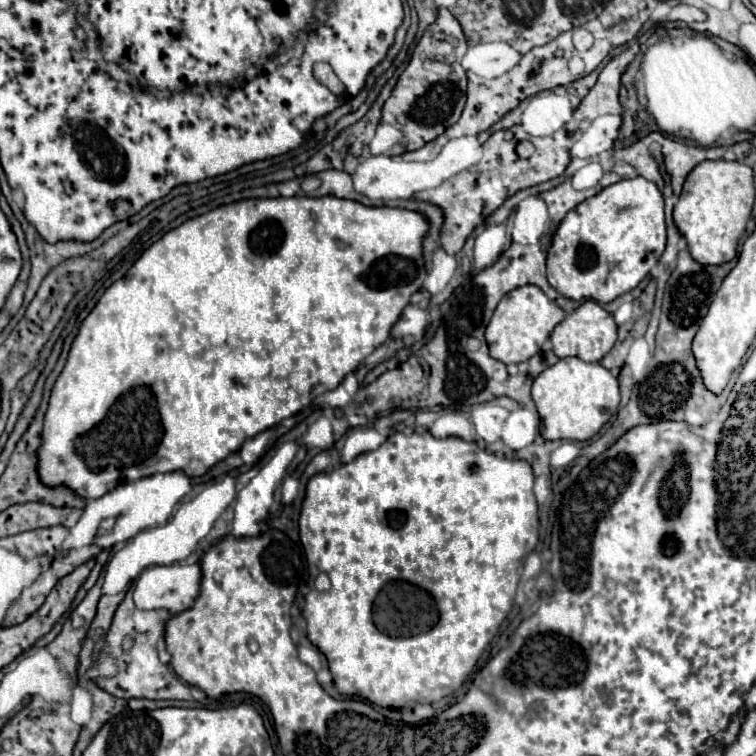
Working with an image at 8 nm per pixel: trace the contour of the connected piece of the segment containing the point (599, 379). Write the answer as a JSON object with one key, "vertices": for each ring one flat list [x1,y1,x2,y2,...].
{"vertices":[[563,358,533,380,533,402,541,416,545,440,589,440,619,408,617,378,601,364,587,364,579,358]]}

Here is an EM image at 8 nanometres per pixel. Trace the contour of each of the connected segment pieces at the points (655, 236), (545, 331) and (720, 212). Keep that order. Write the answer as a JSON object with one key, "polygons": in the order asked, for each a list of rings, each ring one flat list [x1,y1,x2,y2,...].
{"polygons":[[[641,176,619,180,563,218,547,254,547,280,565,298,613,302,649,274,665,250,665,240,659,188]],[[525,284,501,298,497,304,491,322,485,330,485,340,489,344,489,352,495,360,501,360,503,364,511,362,525,362,531,356,535,356,541,350,541,344,549,338,553,328,563,320,563,310,549,300,537,286]],[[705,160,689,172,683,192,675,204,673,220,679,232,685,236,691,256,699,264,723,264,737,256,739,236,745,232,753,200,753,170,741,162]]]}

